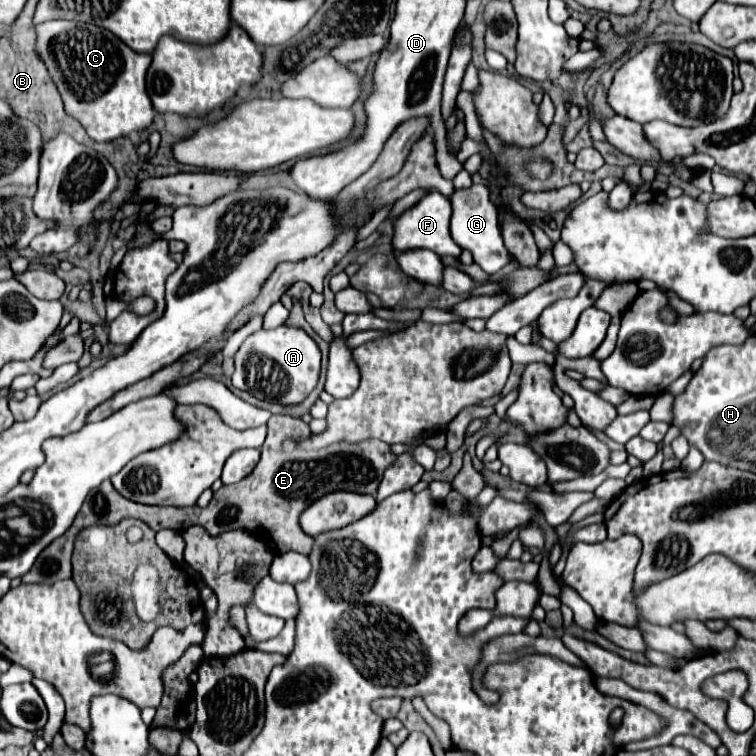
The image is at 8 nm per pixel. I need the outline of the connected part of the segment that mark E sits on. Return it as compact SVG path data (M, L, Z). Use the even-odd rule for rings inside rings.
M273 415L267 423L267 439L261 447L261 461L253 469L251 475L247 475L243 481L235 485L223 485L219 491L213 493L213 499L207 507L151 507L143 503L133 503L119 495L111 481L103 481L89 497L85 499L85 505L81 507L81 513L77 513L73 525L67 529L67 533L53 541L53 545L45 547L45 553L37 557L37 565L23 577L23 583L55 583L61 579L71 577L71 551L75 537L91 525L117 525L123 517L135 517L145 521L151 529L173 529L183 533L191 525L205 527L211 535L225 533L229 529L245 529L265 541L269 549L277 553L297 551L297 553L311 553L313 549L313 537L303 533L299 525L301 513L321 499L323 495L329 495L333 491L351 491L351 493L363 493L363 495L375 495L377 487L381 483L381 477L389 465L397 461L397 455L391 453L391 445L385 445L381 441L361 441L361 443L333 443L321 451L309 451L309 453L283 453L281 441L287 437L301 439L307 437L311 431L307 423L303 423L299 417L291 415Z

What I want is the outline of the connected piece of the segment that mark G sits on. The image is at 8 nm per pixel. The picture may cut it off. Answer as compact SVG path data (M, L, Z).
M473 183L469 189L455 189L455 195L451 197L453 205L453 217L451 217L451 237L461 247L471 251L473 261L489 275L501 271L505 265L511 263L511 253L505 249L501 229L499 229L499 217L497 207L489 199L489 189L483 183Z

